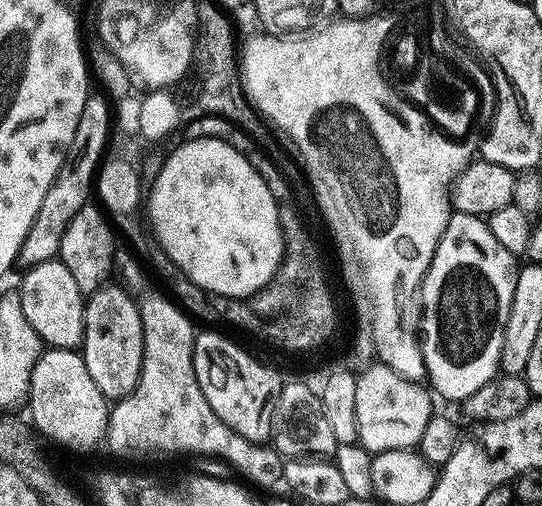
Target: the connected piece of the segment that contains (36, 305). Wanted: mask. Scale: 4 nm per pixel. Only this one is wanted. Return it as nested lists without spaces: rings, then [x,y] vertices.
[[[59,260],[43,262],[31,267],[27,271],[24,283],[20,286],[18,301],[22,304],[22,312],[26,312],[26,318],[40,337],[41,343],[57,350],[76,350],[84,340],[84,304],[85,295],[80,293],[78,284],[74,284],[74,276],[70,276],[70,268]]]

